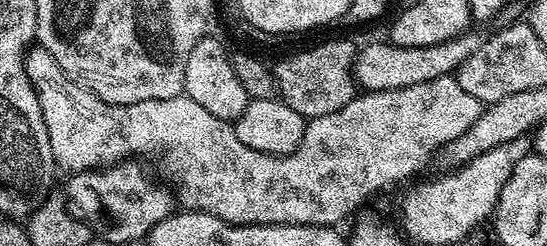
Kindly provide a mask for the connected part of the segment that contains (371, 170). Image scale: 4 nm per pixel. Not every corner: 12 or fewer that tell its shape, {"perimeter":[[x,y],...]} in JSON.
{"perimeter":[[23,64],[67,173],[164,155],[182,206],[335,227],[479,119],[454,75],[356,94],[266,155],[187,94]]}

